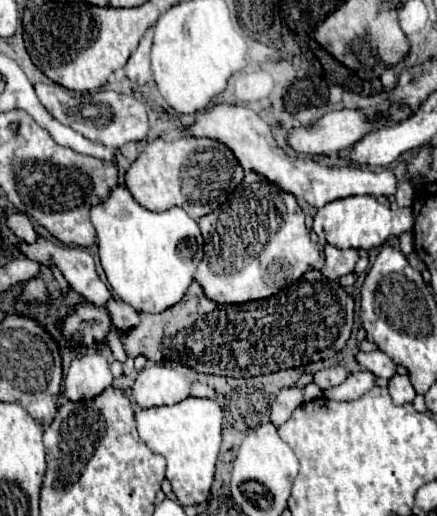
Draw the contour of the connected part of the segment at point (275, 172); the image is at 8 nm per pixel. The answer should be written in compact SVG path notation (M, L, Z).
M213 105L199 113L193 127L189 127L189 133L193 137L209 137L217 139L229 149L233 149L235 157L239 159L241 167L245 171L255 171L263 177L267 177L271 183L279 185L283 191L305 199L313 207L323 207L335 199L351 197L351 195L373 195L373 197L389 197L395 195L397 179L391 171L373 173L369 169L361 169L357 165L325 165L311 157L291 153L277 145L277 141L271 135L271 129L267 123L249 107L237 107L237 105Z

